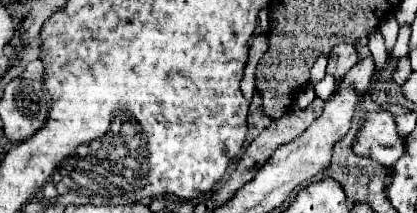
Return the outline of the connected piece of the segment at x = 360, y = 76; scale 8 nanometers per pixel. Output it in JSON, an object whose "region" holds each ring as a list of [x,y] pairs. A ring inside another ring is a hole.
{"region":[[[368,56],[368,58],[364,58],[364,60],[360,60],[360,62],[346,74],[346,78],[344,78],[338,86],[344,86],[346,82],[348,82],[348,84],[354,84],[356,90],[358,90],[358,94],[362,96],[364,90],[366,90],[366,86],[370,84],[372,72],[374,72],[374,60]]]}

